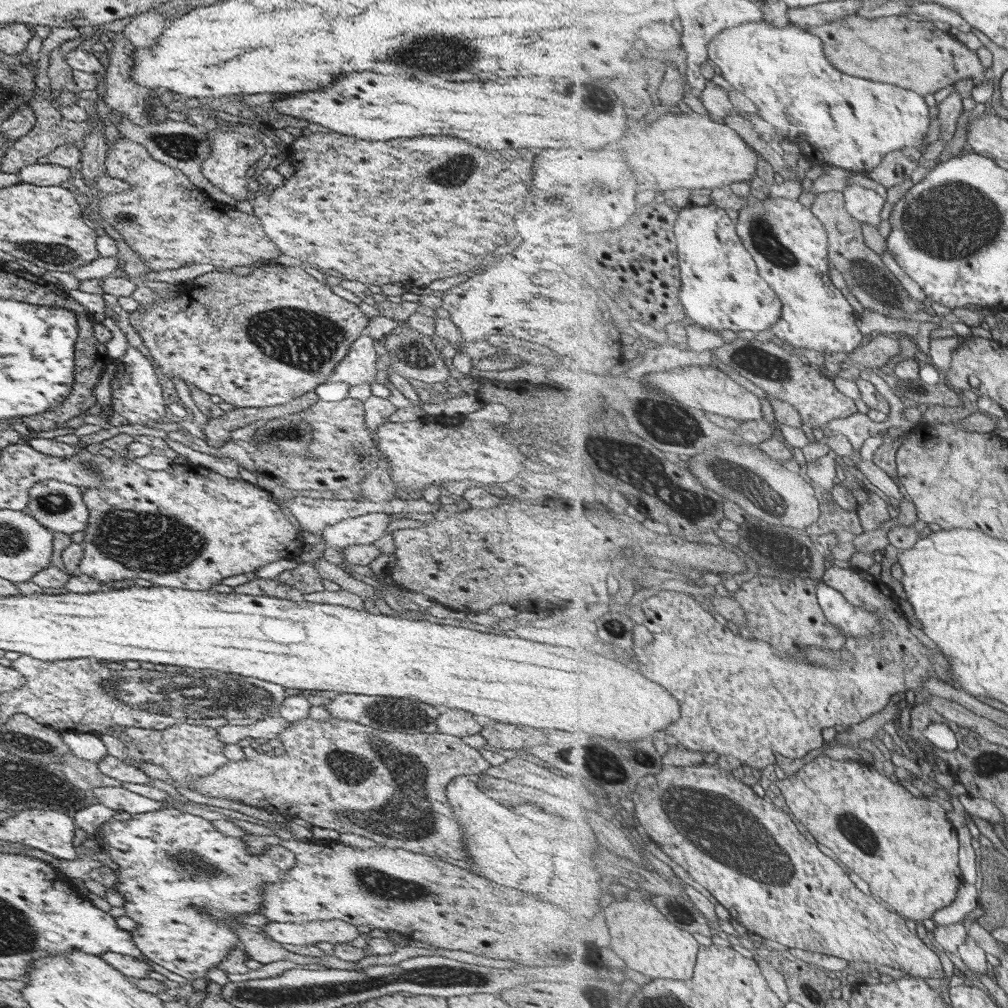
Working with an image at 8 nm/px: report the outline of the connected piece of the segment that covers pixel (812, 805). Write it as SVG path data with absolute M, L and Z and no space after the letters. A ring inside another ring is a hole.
M830 756L823 760L815 757L797 772L786 774L777 784L795 819L811 830L837 861L867 882L871 894L891 910L922 921L955 902L965 883L959 868L959 836L941 804L911 794L901 784L879 774L870 763L835 760ZM819 784L829 790L819 792Z

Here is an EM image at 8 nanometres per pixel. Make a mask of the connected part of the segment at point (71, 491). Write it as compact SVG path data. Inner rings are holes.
M40 480L28 490L28 501L24 506L33 520L36 520L49 532L63 532L67 536L73 532L83 531L88 519L88 510L82 501L82 490L79 486L73 486L58 480Z

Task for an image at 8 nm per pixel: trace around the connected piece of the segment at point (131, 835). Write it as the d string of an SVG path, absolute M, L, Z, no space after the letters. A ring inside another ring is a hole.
M175 808L133 814L123 822L111 818L101 825L98 836L107 845L109 859L118 866L114 872L115 890L125 899L122 905L124 915L137 924L128 932L130 938L145 958L189 982L204 978L209 968L217 966L230 948L240 947L233 928L228 927L231 923L236 927L238 923L230 920L229 914L258 913L262 884L280 883L284 872L291 870L294 864L293 853L287 852L285 847L283 850L279 848L275 854L249 854L239 838L220 834L211 822ZM193 904L207 910L209 915L191 909L189 905ZM215 918L227 920L228 925L219 923Z

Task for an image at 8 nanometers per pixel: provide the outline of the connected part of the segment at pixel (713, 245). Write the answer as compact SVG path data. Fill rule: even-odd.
M711 204L683 208L680 218L673 224L673 232L680 252L683 281L681 302L686 308L687 316L694 324L713 332L730 330L737 333L747 330L756 334L764 330L772 330L782 316L782 300L773 290L772 285L760 275L752 252L749 252L744 245L740 233L737 232L736 223L731 220L731 216L724 208Z

